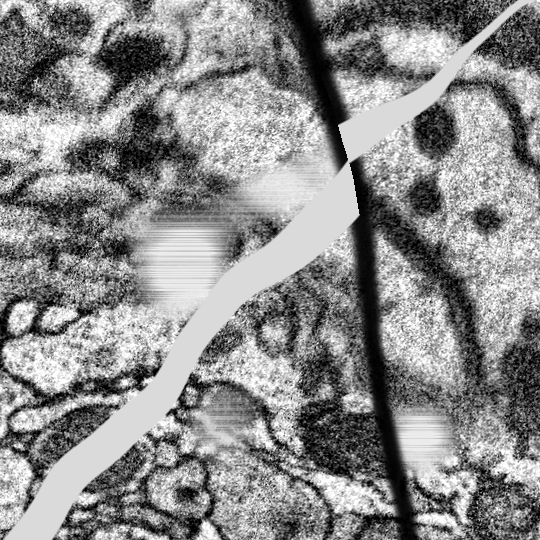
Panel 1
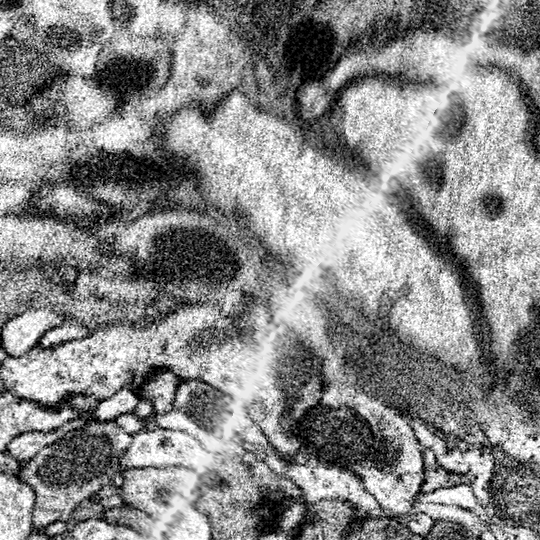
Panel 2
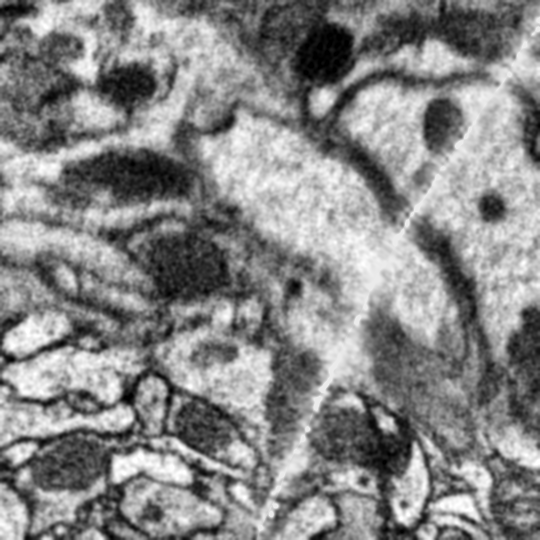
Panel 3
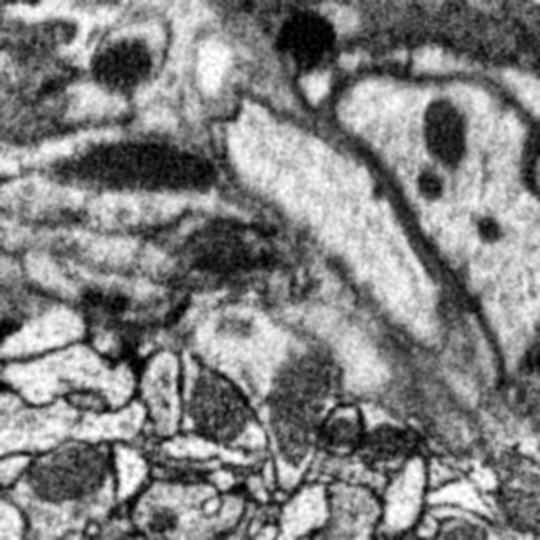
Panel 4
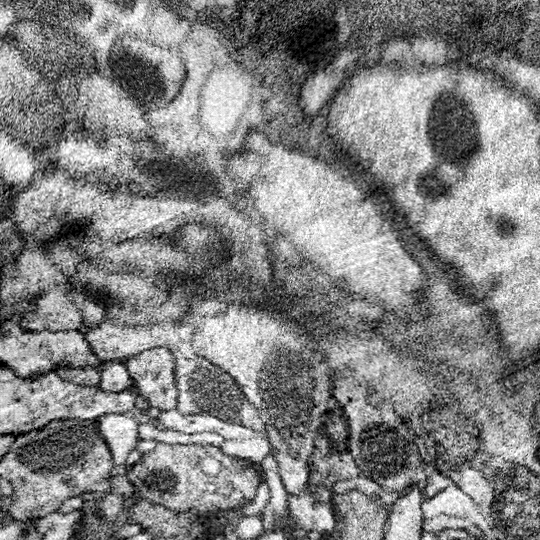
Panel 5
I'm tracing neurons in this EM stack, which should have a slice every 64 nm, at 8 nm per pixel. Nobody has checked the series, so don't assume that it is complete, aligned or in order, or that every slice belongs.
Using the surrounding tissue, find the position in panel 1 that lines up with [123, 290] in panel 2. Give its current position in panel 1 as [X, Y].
[127, 270]

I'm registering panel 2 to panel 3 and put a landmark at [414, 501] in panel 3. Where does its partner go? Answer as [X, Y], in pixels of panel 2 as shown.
[406, 495]

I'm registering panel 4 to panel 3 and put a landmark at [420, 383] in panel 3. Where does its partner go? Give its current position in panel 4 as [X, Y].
[426, 388]

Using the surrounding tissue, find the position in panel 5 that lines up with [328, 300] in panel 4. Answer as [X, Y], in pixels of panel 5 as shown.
[302, 294]

